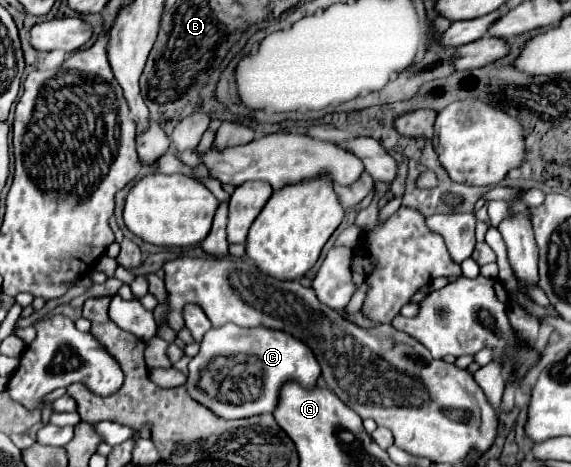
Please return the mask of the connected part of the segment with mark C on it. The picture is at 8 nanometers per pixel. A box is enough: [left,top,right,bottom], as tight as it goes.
[187,323,321,419]

